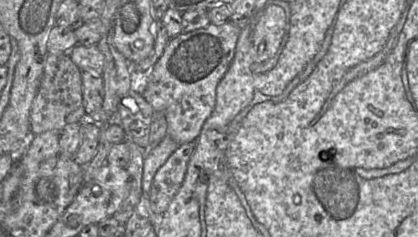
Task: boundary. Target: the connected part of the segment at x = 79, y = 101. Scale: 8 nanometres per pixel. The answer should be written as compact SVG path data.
M48 53L43 76L30 112L30 131L41 134L45 131L61 132L68 124L84 121L86 115L82 95L82 71L67 53Z

